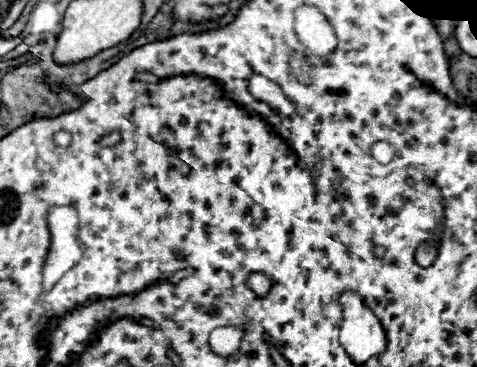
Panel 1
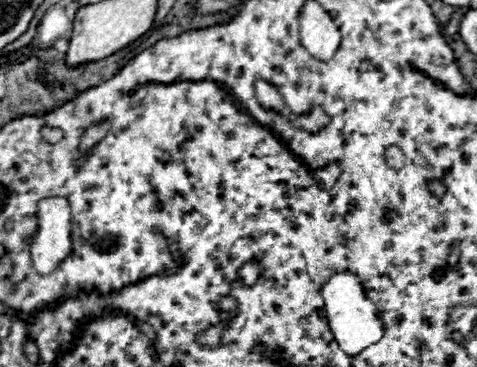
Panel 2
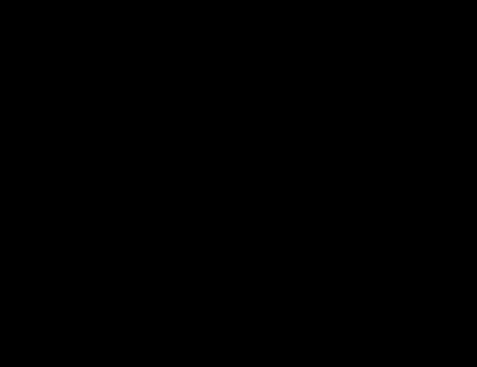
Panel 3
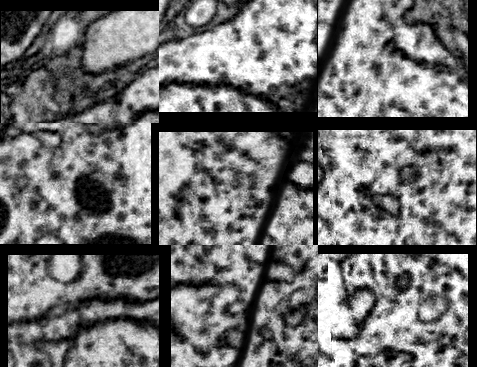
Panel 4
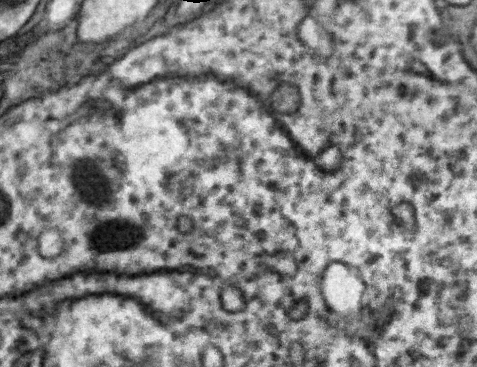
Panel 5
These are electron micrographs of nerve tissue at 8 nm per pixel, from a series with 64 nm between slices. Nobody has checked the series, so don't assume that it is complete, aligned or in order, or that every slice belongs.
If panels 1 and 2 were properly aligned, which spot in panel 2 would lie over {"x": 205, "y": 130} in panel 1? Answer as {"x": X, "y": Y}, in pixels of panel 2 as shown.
{"x": 210, "y": 139}

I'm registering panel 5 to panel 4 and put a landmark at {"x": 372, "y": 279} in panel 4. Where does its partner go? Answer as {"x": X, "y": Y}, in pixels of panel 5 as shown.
{"x": 394, "y": 284}

